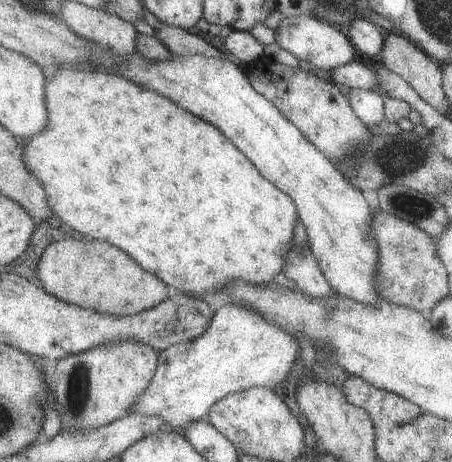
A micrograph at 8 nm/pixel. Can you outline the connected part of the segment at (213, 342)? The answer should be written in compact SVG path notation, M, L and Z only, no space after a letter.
M231 301L227 302L216 310L211 326L203 336L160 352L157 374L153 382L149 384L149 388L133 404L131 412L143 414L143 416L159 416L167 424L171 424L173 429L179 427L185 429L197 420L208 420L211 408L233 392L257 386L272 389L277 384L285 382L289 374L293 372L293 366L301 354L299 341L281 326L265 320L259 312L249 310L245 306L237 306Z

